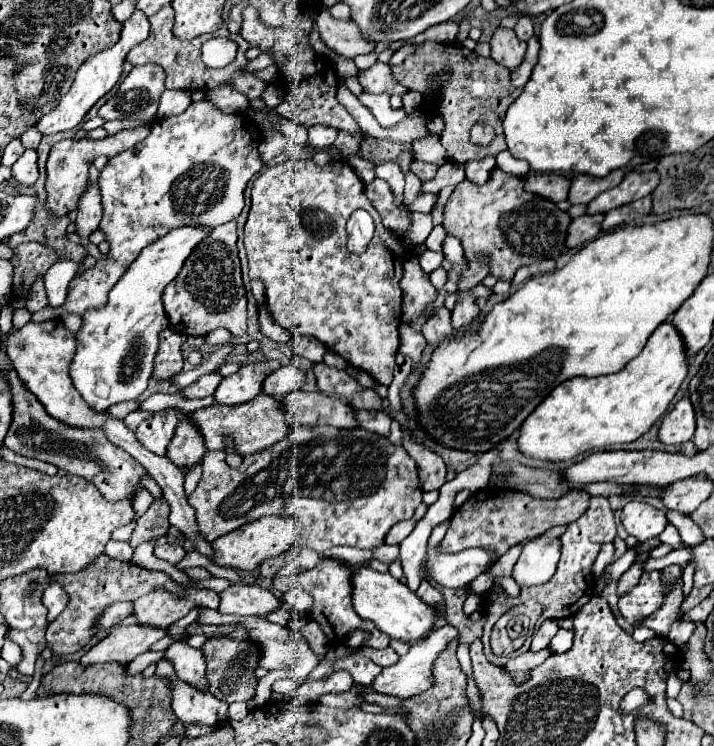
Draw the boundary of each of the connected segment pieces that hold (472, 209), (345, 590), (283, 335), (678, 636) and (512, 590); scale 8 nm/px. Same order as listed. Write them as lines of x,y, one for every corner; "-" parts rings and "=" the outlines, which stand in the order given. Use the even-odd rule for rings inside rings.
497,166
483,186
467,178
457,184
443,210
443,226
451,236
461,240
467,260
473,262
487,256
489,274
505,282
513,280
519,266
559,258
567,250
565,240
571,224
569,212
559,210
555,202
543,196
527,192
523,186
523,176
507,174
=
321,558
319,564
311,570
305,570
297,576
291,576
291,578
283,578
283,580
275,580
275,588
281,588
283,590
289,590
293,584
305,588
311,596
313,596
313,608
309,612
309,618
315,620
321,630
325,632
325,636
329,638
329,644
335,642
343,642
345,636
353,630
353,628
361,628
361,630
369,630
371,632
371,640
367,646
373,646
373,648
385,648
389,646
391,638
381,632
371,620
365,620
361,618
355,608
353,608
353,602
351,602
351,594
353,594
353,584
351,584
351,578
353,578
353,572
355,568
351,568
349,564
341,562
341,560
333,560
333,558
-
291,584
291,586
289,586
=
265,304
259,310
259,322
261,322
261,332
265,336
269,336
271,340
275,340
275,342
289,342
293,338
289,330
285,330
279,324
273,324
273,316
269,314
269,310
267,310
=
675,622
673,626
671,626
671,632
667,634
667,638
669,638
669,642
673,642
675,646
683,646
687,640
689,640
689,636
693,634
693,630
695,630
695,624
693,622
=
512,577
495,578
494,583
496,585
500,585
512,597
517,597
520,594
520,587
516,584

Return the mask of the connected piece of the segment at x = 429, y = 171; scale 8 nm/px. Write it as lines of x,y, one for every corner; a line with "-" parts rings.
415,160
413,164
411,164
411,170
419,176
419,180
429,180
429,178
433,178
435,176
435,172
437,172
437,164
427,164
427,162
421,162
421,160

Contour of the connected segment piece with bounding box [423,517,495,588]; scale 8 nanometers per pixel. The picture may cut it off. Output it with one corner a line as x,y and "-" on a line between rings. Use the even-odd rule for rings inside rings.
451,517
436,525
431,532
423,578
431,580
431,582
435,580
437,584
447,586
447,588
465,588
479,574
487,572
495,564
495,558
493,558
493,552
489,552
485,548
471,548
471,550
463,550
459,554
437,552
435,546
445,536
450,520

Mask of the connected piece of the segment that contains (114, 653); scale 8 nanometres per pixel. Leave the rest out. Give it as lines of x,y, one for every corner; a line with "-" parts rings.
117,624
109,634
97,642
89,652
81,656
81,664
97,662
119,662
129,664
135,656
147,652
157,640
165,638
169,628
147,626
147,624

